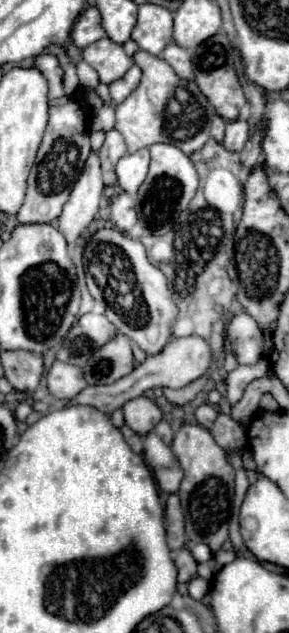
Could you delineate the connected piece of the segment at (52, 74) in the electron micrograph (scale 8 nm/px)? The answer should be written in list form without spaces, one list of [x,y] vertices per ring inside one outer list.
[[[53,54],[39,56],[33,66],[39,68],[43,72],[43,76],[47,78],[47,82],[49,82],[49,100],[63,98],[65,96],[65,90],[63,90],[63,68],[61,68],[57,56],[53,56]]]

